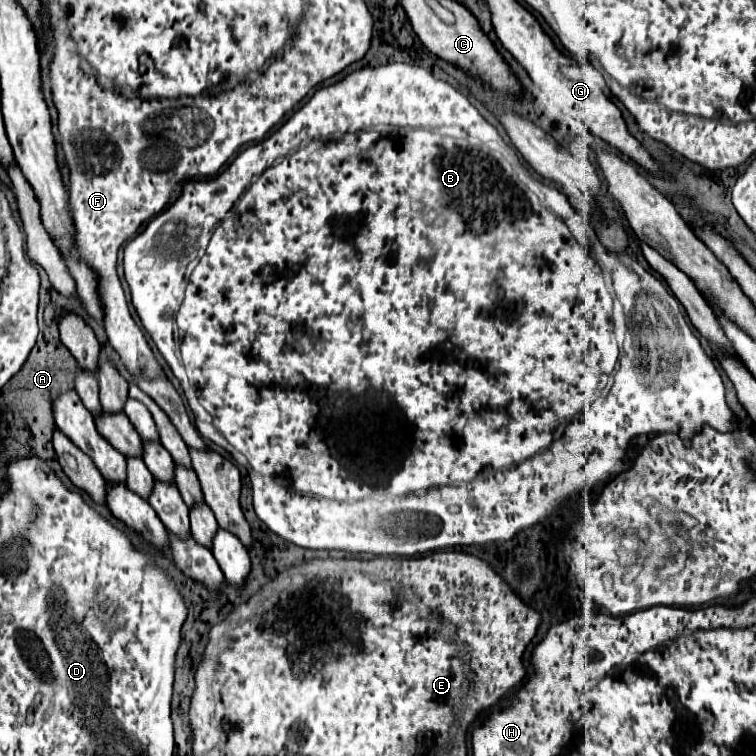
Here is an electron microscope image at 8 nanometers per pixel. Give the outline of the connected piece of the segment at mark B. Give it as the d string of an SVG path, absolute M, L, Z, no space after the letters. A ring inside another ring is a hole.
M388 64L388 66L378 66L378 68L370 68L370 66L368 66L368 68L362 68L362 70L356 70L356 72L352 72L352 74L348 74L348 76L346 76L346 78L344 78L344 80L340 80L340 82L336 82L336 84L332 84L332 86L326 86L326 88L320 88L320 90L318 90L318 92L316 92L316 94L314 94L314 96L312 96L312 98L310 98L310 100L308 100L308 102L306 102L306 104L304 104L304 106L302 106L302 108L300 108L300 110L296 110L296 112L294 112L294 114L292 114L292 116L290 116L290 118L288 118L288 120L286 120L286 122L284 122L284 124L282 124L282 126L280 126L280 128L276 128L276 130L274 130L274 132L272 132L272 134L270 134L270 136L268 136L268 138L266 138L266 140L262 140L262 142L260 142L260 144L254 144L254 146L248 146L248 148L246 148L246 150L242 150L242 152L240 152L240 154L238 154L238 156L236 156L236 158L234 158L234 162L232 162L232 164L230 164L230 166L228 166L228 168L226 168L226 170L222 170L222 172L220 172L220 174L218 174L218 176L216 176L216 178L206 178L206 180L192 180L192 182L186 182L186 184L184 184L184 188L182 188L182 192L180 192L180 196L178 196L178 198L176 198L176 200L174 200L174 202L172 202L172 204L170 204L170 206L168 206L168 208L166 208L166 210L164 210L164 212L160 212L160 214L158 214L158 216L154 216L154 218L152 218L152 220L150 220L150 222L148 222L148 226L146 226L146 228L144 228L144 230L142 230L142 232L140 232L140 234L136 234L136 236L134 236L134 238L132 238L132 240L130 240L130 242L128 242L128 244L126 244L126 248L124 248L124 274L126 274L126 282L128 282L128 286L130 286L130 292L132 292L132 304L134 304L134 308L136 308L136 312L138 312L138 316L140 316L140 320L142 320L142 326L144 326L144 328L146 328L146 332L148 332L148 334L150 334L150 336L152 336L152 340L154 340L154 344L156 344L156 348L158 348L158 350L160 350L160 354L162 354L162 356L164 356L164 360L166 360L166 362L167 362L167 363L168 363L168 365L169 365L169 366L170 366L170 368L172 368L172 372L174 372L174 376L176 376L176 378L178 378L178 380L180 380L180 385L181 385L181 387L182 387L182 389L183 389L183 391L184 391L184 394L185 394L185 396L186 396L186 400L188 400L188 404L190 404L190 408L192 408L192 412L194 412L194 418L196 418L196 428L198 428L198 430L200 430L200 434L202 434L202 436L204 436L204 438L208 438L208 440L210 440L210 441L212 441L212 442L213 442L213 443L215 443L215 444L216 444L216 445L218 445L218 446L219 446L219 447L221 447L221 448L223 448L223 449L224 449L224 450L226 450L226 451L227 451L227 452L228 452L228 453L229 453L229 454L230 454L230 455L231 455L231 457L232 457L232 459L233 459L233 460L234 460L234 461L235 461L235 462L236 462L236 463L237 463L237 464L239 464L239 465L241 465L241 466L243 466L243 467L245 467L245 468L246 468L246 469L247 469L247 470L248 470L248 474L249 474L249 478L250 478L250 483L251 483L251 488L252 488L252 503L253 503L253 507L254 507L254 510L255 510L255 513L256 513L256 516L258 516L258 518L260 518L260 520L262 520L262 522L264 522L264 524L266 524L266 526L268 526L268 528L270 528L270 530L272 530L272 532L276 532L276 534L278 534L278 536L282 536L282 538L284 538L284 540L288 540L288 542L292 542L292 544L296 544L296 546L302 546L302 548L310 548L310 550L340 550L340 552L352 552L352 554L356 554L356 553L368 553L368 554L374 554L374 556L414 556L414 554L424 554L424 552L434 552L434 550L442 550L442 548L450 548L450 546L468 546L468 544L486 544L486 542L494 542L494 540L510 540L510 538L514 538L514 536L516 536L516 534L518 534L518 532L520 532L520 530L522 530L522 528L528 528L528 526L532 526L532 524L536 524L536 522L540 522L540 520L544 520L544 518L546 518L546 516L548 516L548 514L550 514L550 512L552 512L552 510L554 510L554 508L556 508L556 506L558 506L558 504L560 504L560 502L562 502L562 500L564 500L564 498L568 498L568 496L572 496L572 494L574 494L574 492L580 492L580 490L584 490L584 488L590 488L590 486L594 486L594 484L596 484L596 482L602 482L602 480L610 480L610 478L612 478L612 476L614 476L614 474L616 474L616 462L622 462L622 458L624 458L624 454L626 454L626 450L628 450L628 446L630 446L630 442L632 442L632 440L634 440L634 438L638 438L638 436L642 436L642 434L662 434L662 432L676 432L676 434L678 434L678 436L680 436L680 438L692 438L692 436L694 436L694 434L696 434L696 432L700 432L700 428L704 428L704 426L712 426L712 428L716 428L716 430L720 430L720 432L734 432L734 430L738 430L738 424L736 424L736 418L734 418L734 412L732 412L732 410L730 410L730 406L728 406L728 404L726 404L726 398L724 398L724 384L722 384L722 378L720 378L720 374L718 374L718 370L716 370L716 366L714 366L714 362L712 362L712 358L710 358L710 356L708 356L708 354L706 354L706 352L704 352L704 348L702 348L702 344L700 344L700 340L698 340L698 338L696 338L696 336L694 336L694 332L692 332L692 328L690 328L690 324L688 324L688 322L686 322L686 318L684 318L684 314L682 314L682 310L680 310L680 302L678 302L678 300L676 300L676 296L674 296L674 294L672 294L672 292L668 292L668 288L666 288L666 286L664 286L664 284L662 284L662 282L660 282L660 280L658 280L658 278L656 278L656 276L654 276L654 274L650 274L650 272L648 272L648 270L644 270L644 268L642 268L642 266L640 266L640 264L638 264L638 262L636 262L636 260L622 260L622 256L620 256L620 254L606 254L606 256L608 256L608 258L600 258L600 262L598 262L598 264L600 264L600 266L602 266L602 268L604 268L604 270L608 270L608 272L610 272L610 276L612 276L612 288L614 288L614 294L616 294L616 298L618 298L618 300L620 300L620 304L622 304L622 306L624 306L624 314L626 314L626 322L628 322L628 332L626 332L626 340L624 340L624 356L622 356L622 358L620 358L620 370L618 370L618 372L616 372L616 374L614 374L614 384L612 384L612 388L610 388L610 392L608 392L608 394L606 394L606 396L604 396L604 398L602 398L602 400L594 400L594 398L596 398L596 396L598 396L598 394L600 394L600 392L602 392L602 390L604 390L604 386L606 386L606 382L608 382L608 376L610 376L610 372L612 372L612 368L614 368L614 364L616 364L616 360L618 360L618 346L616 346L616 338L614 338L614 324L612 324L612 296L610 296L610 292L608 292L608 288L606 288L606 284L604 284L604 276L602 276L602 270L600 270L600 266L598 266L598 264L596 264L596 260L594 260L594 258L592 258L592 256L590 256L590 254L586 254L586 248L584 248L584 246L582 246L582 244L580 244L580 242L578 242L578 240L576 240L576 238L574 238L574 234L572 234L572 232L570 232L570 230L568 230L568 226L566 226L566 224L564 224L564 222L562 222L562 220L560 220L560 218L558 218L558 216L554 216L554 214L552 214L552 212L548 212L548 210L546 210L546 208L544 208L544 206L540 206L540 204L538 204L538 198L536 198L536 194L534 194L534 192L530 192L530 190L528 190L528 188L526 188L526 186L524 186L524 184L522 184L522 182L520 182L520 180L518 180L518 176L516 176L516 174L514 174L514 170L512 170L512 166L510 166L510 164L508 164L508 162L506 162L506 160L504 160L504 158L502 158L502 156L500 156L500 164L498 164L498 162L496 162L496 160L494 160L494 158L492 158L492 156L488 156L488 154L480 154L480 150L478 150L478 148L476 148L476 146L474 146L474 144L470 144L470 142L468 142L468 140L458 140L458 138L452 138L452 136L442 136L442 134L438 134L438 132L430 132L430 130L426 130L426 128L432 128L432 126L450 126L450 124L452 124L452 126L458 126L458 128L462 128L462 130L464 130L464 132L466 132L466 134L468 134L468 136L472 136L472 138L478 138L478 140L482 140L482 142L486 142L486 144L488 144L488 142L492 142L492 144L494 144L494 142L496 142L496 140L500 140L500 134L498 134L498 132L496 132L496 128L494 128L494 126L490 126L490 124L488 124L488 122L484 122L484 118L482 118L482 116L480 116L480 114L478 114L478 110L476 110L476 108L472 108L472 104L470 104L470 100L468 100L468 98L466 98L466 96L464 96L464 94L460 94L460 92L458 92L458 90L456 90L456 88L454 88L454 86L450 86L450 84L448 84L448 82L444 82L444 80L436 80L436 78L434 78L434 76L432 76L432 74L430 74L430 72L428 72L428 70L424 70L424 68L420 68L420 66L410 66L410 64ZM378 124L394 124L394 126L396 126L396 128L404 128L404 130L396 130L396 132L390 132L390 134L382 134L382 132L378 132L378 130L374 130L374 126L378 126ZM568 296L580 296L580 306L578 306L578 328L566 328L566 326L568 326ZM175 322L176 322L176 326L178 326L178 342L180 342L180 344L177 344L177 343L176 343L176 340L174 340L174 327L175 327ZM586 404L592 404L592 406L590 406L590 408L588 408L588 410L582 410L582 414L576 414L576 412L580 412L580 408L584 408L584 406L586 406ZM562 424L568 424L568 426L566 426L566 430L564 430L564 442L560 442L560 440L552 440L552 438L554 438L554 432L556 432L556 430L558 430L558 428L560 428L560 426L562 426ZM418 490L426 490L426 492L424 492L424 494L422 494L422 496L416 496L416 494L414 494L414 492L418 492ZM370 496L386 496L386 500L378 500L378 498L376 498L376 502L364 502L364 504L348 504L348 502L358 502L358 500L362 500L362 498L370 498ZM384 518L386 518L386 532L384 532L384 524L382 524L382 536L380 536L380 528L378 528L378 532L374 532L374 540L372 540L372 520L376 520L376 522L374 522L374 530L376 530L376 524L380 524L380 520L384 520ZM396 518L400 518L400 524L398 524L398 528L394 528L394 524L396 524L396 522L392 522L392 520L396 520Z

